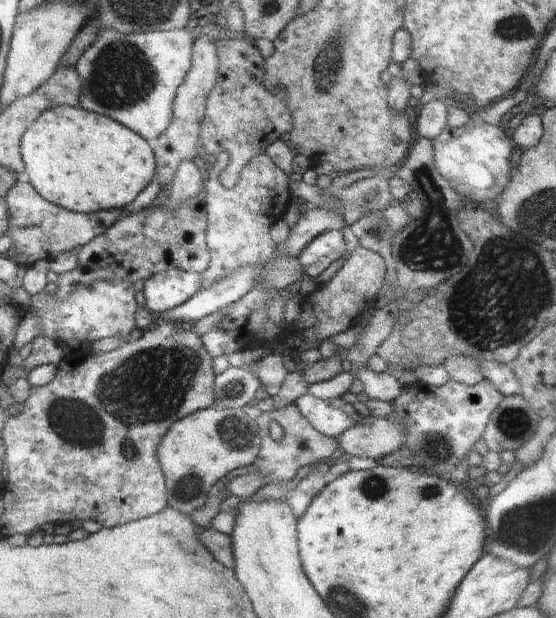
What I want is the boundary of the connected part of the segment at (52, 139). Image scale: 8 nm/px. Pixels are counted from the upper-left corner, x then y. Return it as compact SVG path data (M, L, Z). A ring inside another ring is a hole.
M78 106L47 109L24 131L26 179L46 200L69 212L123 209L154 177L155 153L145 139L108 117Z

